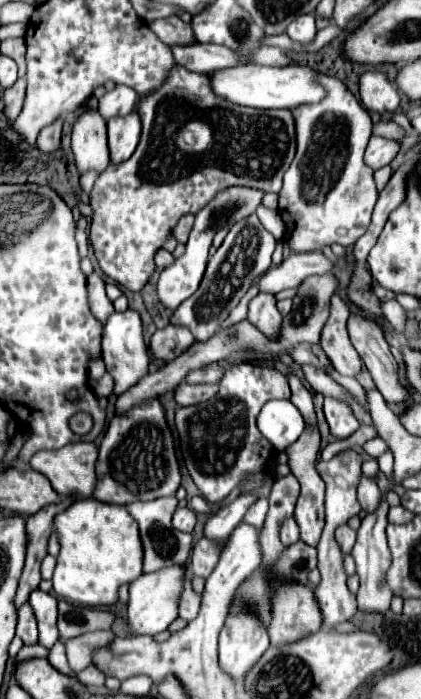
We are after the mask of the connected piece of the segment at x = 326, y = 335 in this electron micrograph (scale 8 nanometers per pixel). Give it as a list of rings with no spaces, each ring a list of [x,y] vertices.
[[[334,294],[330,318],[322,330],[320,346],[326,350],[330,360],[334,360],[332,364],[336,372],[344,376],[356,376],[362,370],[362,360],[348,338],[348,330],[346,330],[348,316],[350,316],[348,304],[338,294]]]

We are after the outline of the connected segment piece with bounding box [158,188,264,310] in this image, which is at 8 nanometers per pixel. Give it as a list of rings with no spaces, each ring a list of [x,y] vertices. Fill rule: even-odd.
[[[226,188],[224,192],[220,192],[216,196],[216,200],[212,200],[208,206],[204,206],[196,214],[196,222],[190,232],[190,240],[186,242],[186,254],[182,258],[178,258],[172,266],[164,268],[158,278],[158,298],[166,308],[174,310],[176,306],[180,306],[186,298],[190,298],[198,290],[198,284],[206,270],[206,260],[208,260],[209,249],[212,246],[212,238],[214,238],[216,230],[230,228],[234,222],[250,216],[256,210],[256,206],[260,204],[262,196],[264,196],[264,192],[254,190],[254,188]]]

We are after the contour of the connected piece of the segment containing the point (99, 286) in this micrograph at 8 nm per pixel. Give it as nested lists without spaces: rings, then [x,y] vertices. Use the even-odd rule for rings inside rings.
[[[92,274],[88,278],[88,302],[90,302],[92,314],[104,326],[104,320],[108,320],[108,316],[114,312],[114,306],[108,300],[108,296],[104,292],[104,282],[98,274]]]

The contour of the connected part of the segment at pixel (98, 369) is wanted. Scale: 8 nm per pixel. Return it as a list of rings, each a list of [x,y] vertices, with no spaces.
[[[98,356],[98,358],[92,360],[92,364],[88,366],[88,378],[90,378],[90,380],[98,380],[98,378],[102,378],[104,372],[106,372],[104,360],[102,360],[102,356]]]

